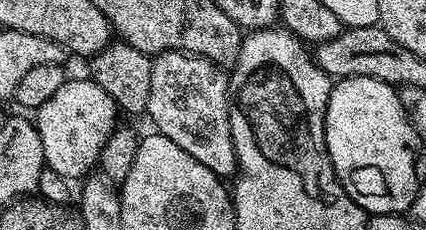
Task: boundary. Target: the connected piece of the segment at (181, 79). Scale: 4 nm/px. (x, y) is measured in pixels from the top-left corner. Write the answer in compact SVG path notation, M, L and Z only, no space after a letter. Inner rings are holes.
M166 50L151 59L149 104L146 117L156 131L185 148L193 160L201 160L209 172L227 180L236 173L233 132L229 128L229 74L226 69L196 54Z

